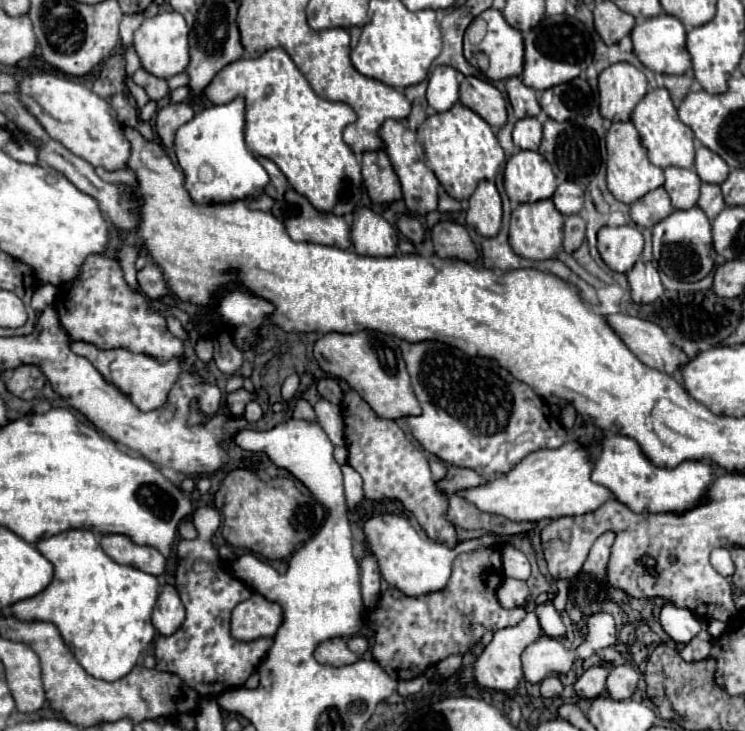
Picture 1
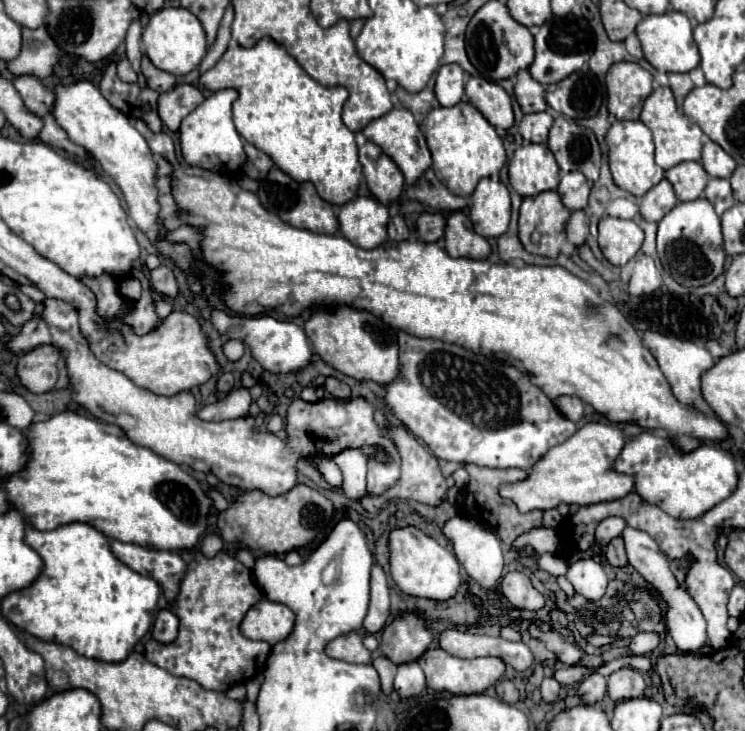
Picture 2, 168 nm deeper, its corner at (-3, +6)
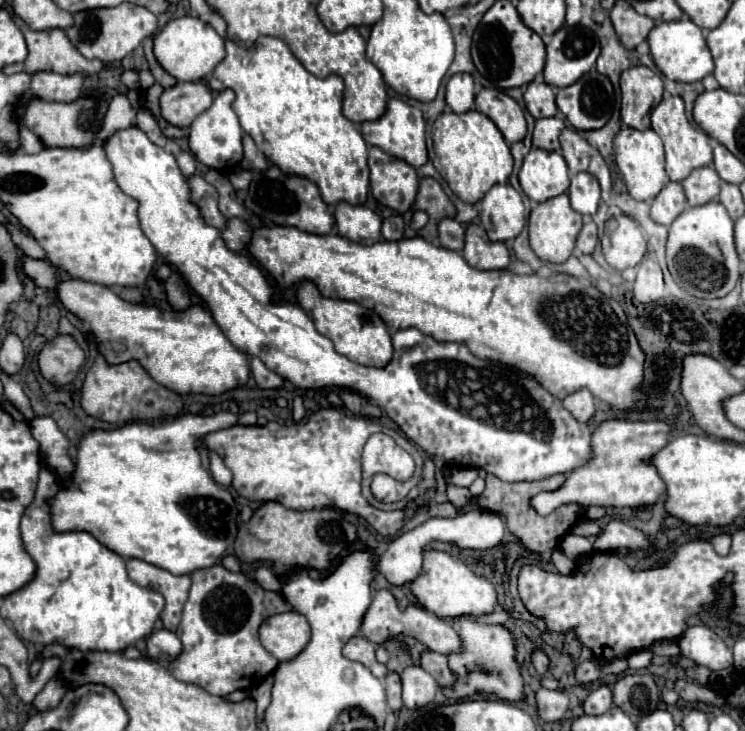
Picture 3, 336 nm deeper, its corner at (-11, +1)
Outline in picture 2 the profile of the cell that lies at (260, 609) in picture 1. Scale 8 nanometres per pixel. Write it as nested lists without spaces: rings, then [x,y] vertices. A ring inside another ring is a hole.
[[[262,598],[260,604],[252,606],[240,624],[240,630],[250,640],[264,640],[268,644],[278,644],[288,638],[294,628],[294,612],[278,602]]]

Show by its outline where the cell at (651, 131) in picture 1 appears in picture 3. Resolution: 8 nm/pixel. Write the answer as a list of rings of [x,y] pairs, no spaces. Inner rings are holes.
[[[676,95],[664,97],[652,111],[652,129],[660,135],[664,141],[664,151],[666,151],[666,173],[670,181],[682,181],[688,177],[694,169],[706,167],[712,163],[712,149],[708,145],[708,135],[700,129],[688,123],[686,113],[684,113],[684,101]]]

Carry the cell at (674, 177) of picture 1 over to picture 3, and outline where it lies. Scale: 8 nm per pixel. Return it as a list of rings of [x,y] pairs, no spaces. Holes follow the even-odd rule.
[[[700,167],[700,169],[694,169],[682,181],[682,187],[686,191],[688,203],[692,207],[696,207],[696,205],[716,201],[718,193],[720,193],[720,183],[722,183],[722,179],[718,177],[718,173],[712,167]]]

